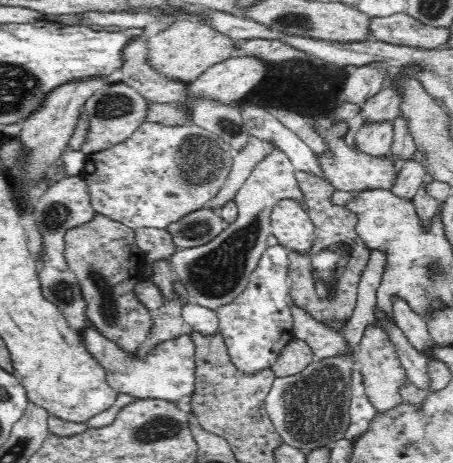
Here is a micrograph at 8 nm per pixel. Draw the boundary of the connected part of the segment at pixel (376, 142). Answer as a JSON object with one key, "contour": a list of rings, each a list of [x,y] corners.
{"contour":[[[391,122],[363,124],[355,135],[356,149],[374,157],[383,157],[391,152],[393,125]]]}

